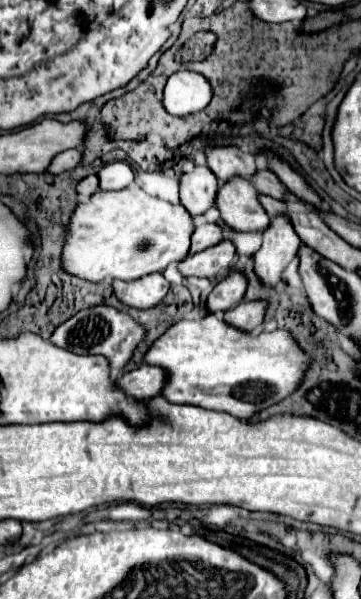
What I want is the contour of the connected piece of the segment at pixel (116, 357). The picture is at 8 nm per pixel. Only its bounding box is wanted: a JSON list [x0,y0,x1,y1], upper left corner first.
[51,306,147,374]

